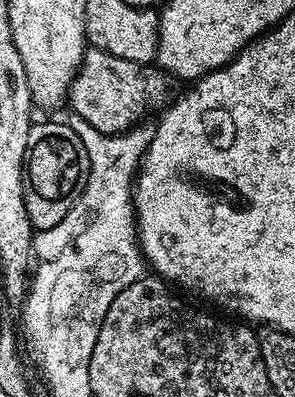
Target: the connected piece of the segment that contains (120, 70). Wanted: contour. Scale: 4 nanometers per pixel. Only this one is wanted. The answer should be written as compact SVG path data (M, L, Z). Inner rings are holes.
M88 47L84 50L84 58L80 64L80 69L76 72L76 77L72 81L72 86L68 92L67 104L69 106L72 105L71 112L75 116L86 119L86 123L90 123L90 127L94 127L106 135L127 133L137 123L143 122L140 120L155 105L161 104L160 106L163 106L165 104L164 96L168 93L167 80L169 81L169 78L159 68L153 67L151 64L139 65L133 61L118 59L118 55L110 55L101 49Z

